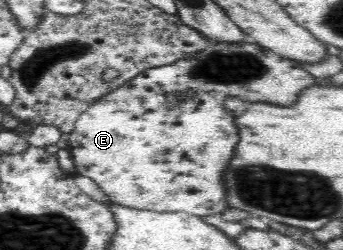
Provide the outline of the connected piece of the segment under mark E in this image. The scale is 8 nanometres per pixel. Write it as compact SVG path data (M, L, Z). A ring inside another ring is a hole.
M211 42L204 51L172 65L139 73L114 93L88 105L69 133L66 146L75 165L75 174L93 179L110 201L121 206L158 213L186 212L200 217L223 213L229 205L228 189L222 185L222 171L238 143L234 117L224 109L224 101L234 95L242 101L292 105L302 89L316 85L316 79L302 68L300 62L282 57L260 44L215 43Z

